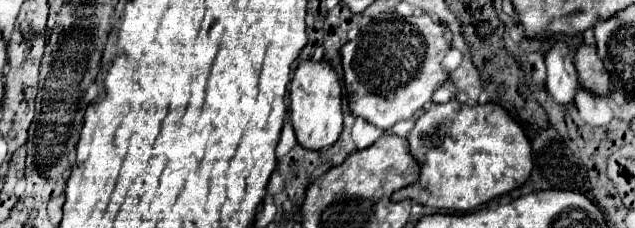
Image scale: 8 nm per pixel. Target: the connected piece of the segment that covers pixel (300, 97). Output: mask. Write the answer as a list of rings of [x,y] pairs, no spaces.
[[[305,60],[293,74],[291,88],[291,124],[297,136],[297,144],[307,150],[323,150],[337,142],[343,130],[343,114],[341,114],[341,86],[335,70],[325,62]]]

